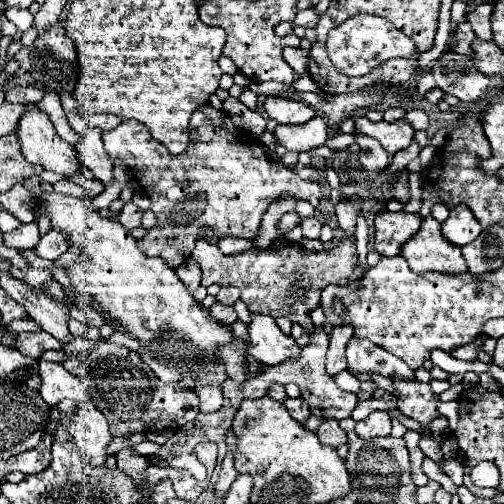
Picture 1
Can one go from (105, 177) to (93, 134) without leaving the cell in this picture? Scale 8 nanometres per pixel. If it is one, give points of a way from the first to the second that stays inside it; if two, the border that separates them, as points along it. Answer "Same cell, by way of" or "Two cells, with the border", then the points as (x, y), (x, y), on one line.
Same cell, by way of (92, 156)

